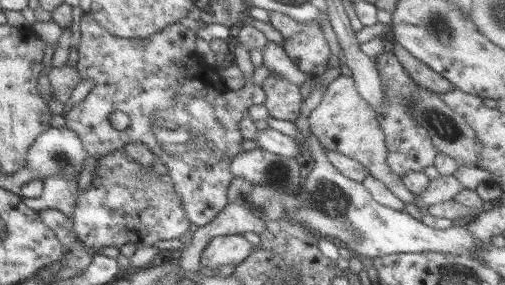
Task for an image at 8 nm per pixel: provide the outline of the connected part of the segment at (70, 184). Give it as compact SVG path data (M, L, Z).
M55 175L44 179L42 183L43 191L38 198L23 198L20 200L21 203L36 212L56 209L70 221L71 209L75 205L74 194L77 192L77 181L73 177L65 179L61 175Z

